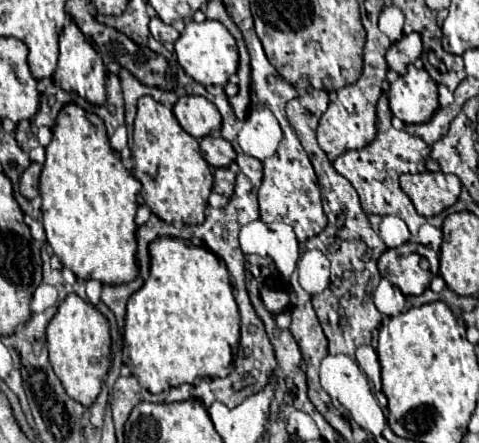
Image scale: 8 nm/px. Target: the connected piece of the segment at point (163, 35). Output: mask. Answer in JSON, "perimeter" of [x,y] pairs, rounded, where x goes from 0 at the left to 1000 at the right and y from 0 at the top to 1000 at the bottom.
{"perimeter":[[[332,38],[315,43],[311,65],[315,65],[315,79],[319,79],[324,88],[332,88],[336,97],[365,97],[365,93],[374,88],[374,70],[370,70],[361,56],[340,52]]]}

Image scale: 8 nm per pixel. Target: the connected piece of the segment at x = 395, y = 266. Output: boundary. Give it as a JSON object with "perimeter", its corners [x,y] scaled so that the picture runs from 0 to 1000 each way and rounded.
{"perimeter":[[[846,549],[825,562],[808,562],[787,598],[791,616],[837,652],[841,666],[879,666],[900,639],[896,562],[871,549]]]}

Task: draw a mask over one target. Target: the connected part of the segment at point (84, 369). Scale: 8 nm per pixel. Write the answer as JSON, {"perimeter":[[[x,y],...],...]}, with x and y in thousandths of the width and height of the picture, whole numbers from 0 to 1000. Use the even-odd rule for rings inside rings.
{"perimeter":[[[140,666],[98,734],[98,788],[111,837],[132,865],[144,896],[152,896],[173,919],[190,919],[232,824],[228,729],[211,702],[161,666]]]}

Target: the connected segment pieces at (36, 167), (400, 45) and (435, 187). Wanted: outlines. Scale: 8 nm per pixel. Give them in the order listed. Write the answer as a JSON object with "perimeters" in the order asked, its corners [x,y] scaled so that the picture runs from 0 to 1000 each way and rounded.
{"perimeters":[[[[65,368],[52,391],[44,395],[44,440],[56,449],[73,449],[81,440],[81,395],[86,395],[86,372],[81,368]]],[[[854,74],[854,79],[841,79],[833,93],[825,93],[812,106],[804,133],[808,133],[812,156],[820,156],[833,169],[841,169],[850,147],[866,142],[879,129],[879,115],[883,115],[879,79],[875,74]]],[[[921,386],[900,391],[846,391],[833,400],[837,427],[846,440],[862,454],[866,472],[883,490],[916,485],[925,472],[942,467],[958,436],[962,436],[962,409],[954,395],[929,395]]]]}

